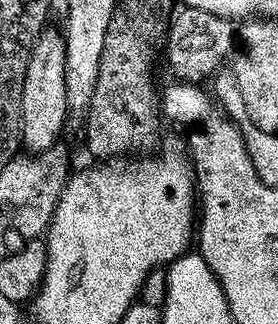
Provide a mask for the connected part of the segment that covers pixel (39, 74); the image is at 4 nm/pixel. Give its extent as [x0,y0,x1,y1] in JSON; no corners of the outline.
[21,30,70,153]

